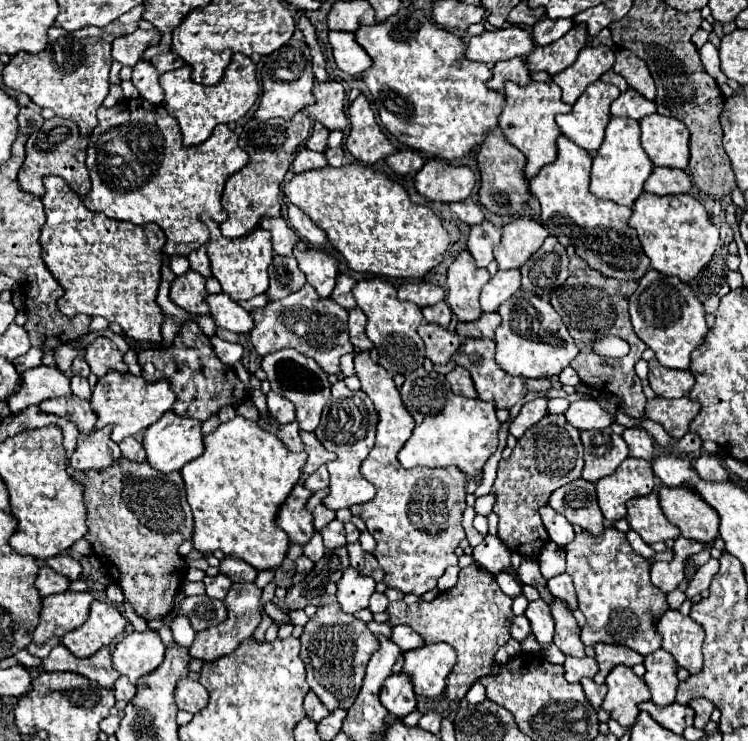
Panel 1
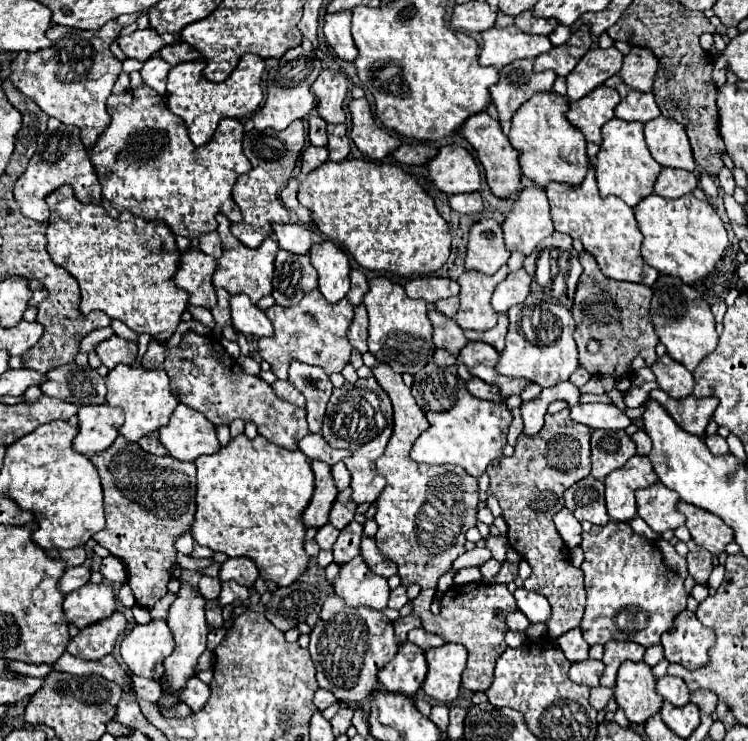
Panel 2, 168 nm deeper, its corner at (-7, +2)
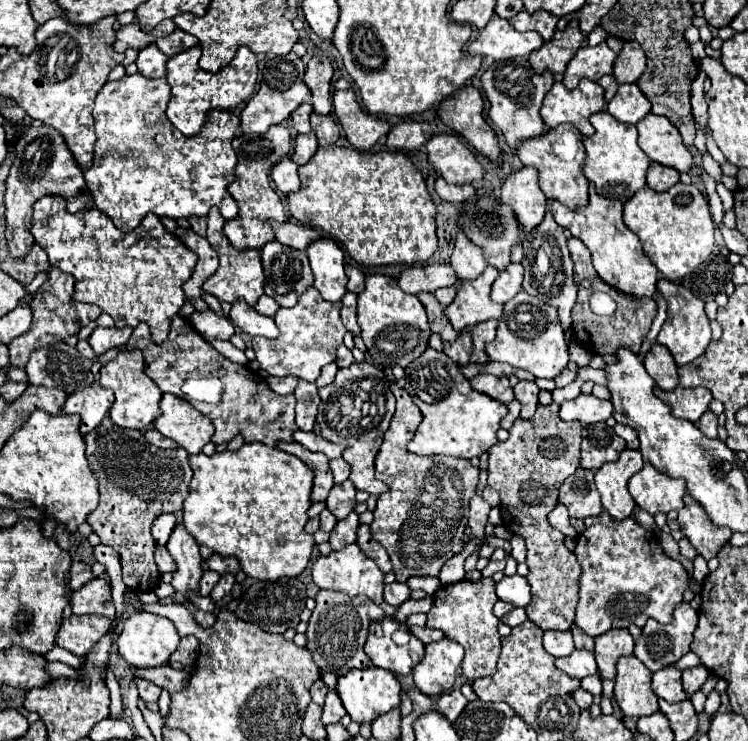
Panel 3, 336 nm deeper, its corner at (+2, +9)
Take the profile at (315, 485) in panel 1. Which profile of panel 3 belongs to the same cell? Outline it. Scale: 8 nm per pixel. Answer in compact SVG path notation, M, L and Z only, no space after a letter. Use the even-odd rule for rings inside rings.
M342 457L332 459L332 461L330 461L330 469L332 469L332 473L334 473L334 481L336 481L338 485L344 483L344 481L350 477L350 465L348 465Z

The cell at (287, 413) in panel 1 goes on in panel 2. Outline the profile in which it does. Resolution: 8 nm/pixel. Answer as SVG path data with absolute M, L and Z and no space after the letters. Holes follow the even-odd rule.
M277 380L277 382L273 384L273 390L275 390L275 394L277 394L279 398L289 400L291 404L297 404L299 408L305 408L305 398L303 398L303 394L297 392L287 380Z

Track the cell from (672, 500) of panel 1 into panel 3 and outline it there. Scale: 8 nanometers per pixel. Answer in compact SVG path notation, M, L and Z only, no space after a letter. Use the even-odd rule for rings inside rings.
M690 495L684 497L684 507L678 511L678 523L682 533L704 559L716 557L732 537L732 531L728 527L714 525L704 507L700 507L700 503L696 503Z

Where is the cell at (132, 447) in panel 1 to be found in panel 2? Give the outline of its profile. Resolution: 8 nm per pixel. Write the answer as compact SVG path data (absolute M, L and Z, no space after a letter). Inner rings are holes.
M143 436L139 442L137 442L145 452L149 454L157 454L157 456L167 456L167 450L161 446L161 442L157 438L147 438Z

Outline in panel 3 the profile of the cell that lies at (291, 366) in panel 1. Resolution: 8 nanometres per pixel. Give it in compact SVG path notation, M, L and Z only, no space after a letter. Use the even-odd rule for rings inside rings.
M298 381L296 385L296 423L302 431L312 431L314 427L314 419L318 413L318 405L320 405L320 395L318 395L318 387L310 381Z

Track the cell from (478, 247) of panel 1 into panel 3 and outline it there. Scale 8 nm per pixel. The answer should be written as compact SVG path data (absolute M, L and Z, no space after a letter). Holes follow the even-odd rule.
M458 233L454 251L450 257L450 265L454 267L460 281L472 281L486 269L482 255L484 253L480 253L480 249L476 245L472 245L472 243L468 243L468 239L464 239L464 233Z

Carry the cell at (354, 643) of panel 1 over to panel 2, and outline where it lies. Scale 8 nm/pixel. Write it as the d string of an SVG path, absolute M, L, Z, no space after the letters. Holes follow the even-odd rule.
M329 596L323 602L319 620L311 630L309 652L317 668L319 688L335 694L337 700L363 702L377 686L377 672L395 658L399 646L393 624L377 610L365 606L349 608L339 596Z

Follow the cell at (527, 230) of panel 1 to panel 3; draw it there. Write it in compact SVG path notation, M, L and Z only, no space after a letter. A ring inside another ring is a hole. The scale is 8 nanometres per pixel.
M522 167L510 173L502 183L500 201L512 205L524 231L532 231L546 213L546 197L538 187L538 171L534 167Z

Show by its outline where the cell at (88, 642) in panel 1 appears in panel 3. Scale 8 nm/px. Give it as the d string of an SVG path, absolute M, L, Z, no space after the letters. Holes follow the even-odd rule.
M70 615L60 623L60 629L56 633L56 645L78 657L84 657L92 649L92 645L108 631L110 625L112 621L106 617Z

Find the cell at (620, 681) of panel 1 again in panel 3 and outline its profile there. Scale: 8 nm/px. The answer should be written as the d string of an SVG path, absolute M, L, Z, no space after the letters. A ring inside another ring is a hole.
M630 657L618 659L618 675L614 681L614 699L624 717L646 717L658 711L658 695L652 691L652 673L646 665Z

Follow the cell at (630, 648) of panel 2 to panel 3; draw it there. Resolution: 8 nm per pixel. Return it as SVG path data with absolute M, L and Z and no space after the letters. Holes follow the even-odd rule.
M614 629L600 637L596 637L596 663L600 669L600 675L606 679L616 677L616 661L624 655L632 655L634 651L634 639L628 633L628 629Z

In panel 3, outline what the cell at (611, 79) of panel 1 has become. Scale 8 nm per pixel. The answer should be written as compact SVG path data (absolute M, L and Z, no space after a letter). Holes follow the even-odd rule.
M604 75L604 77L598 79L598 83L604 87L604 101L610 103L612 97L616 95L616 91L618 91L618 83L616 83L616 79L614 79L612 75Z

